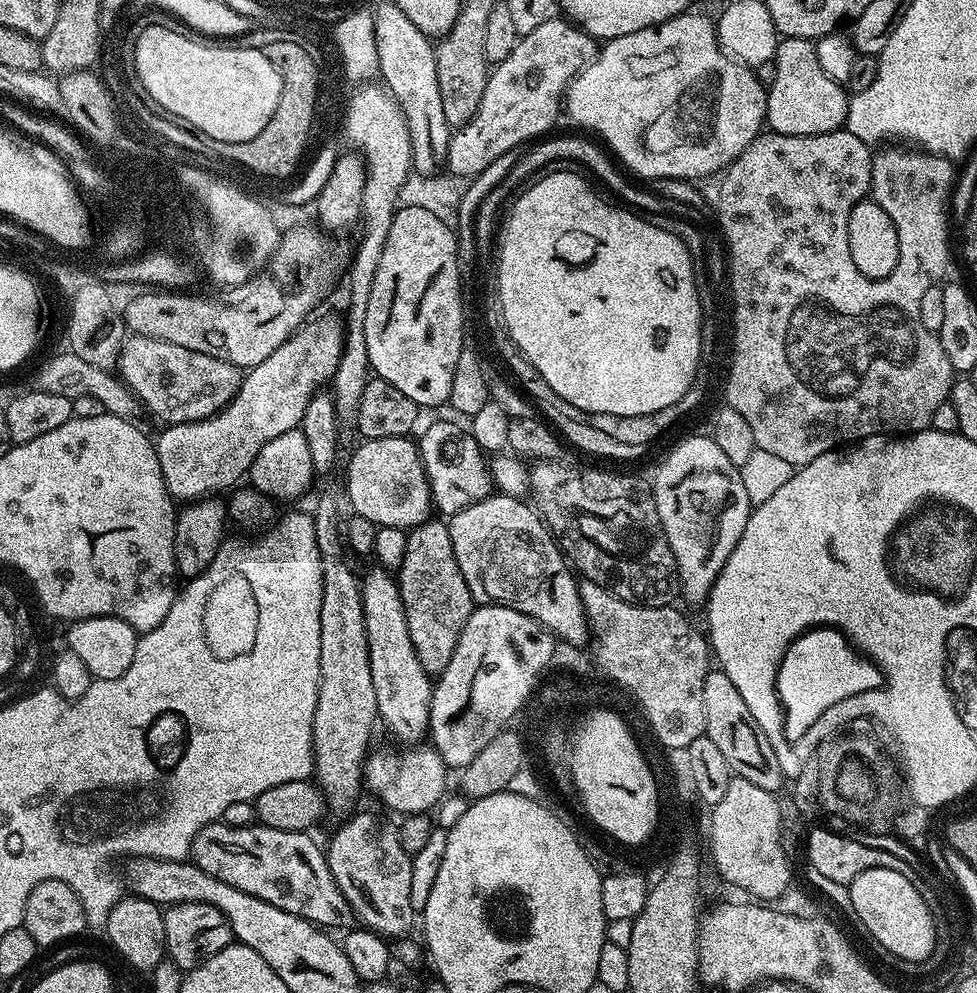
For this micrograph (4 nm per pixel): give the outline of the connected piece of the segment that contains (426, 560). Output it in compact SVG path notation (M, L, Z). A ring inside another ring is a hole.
M435 519L424 521L408 532L405 557L396 572L410 640L418 660L430 676L440 675L448 666L458 636L476 607L458 568L448 527Z

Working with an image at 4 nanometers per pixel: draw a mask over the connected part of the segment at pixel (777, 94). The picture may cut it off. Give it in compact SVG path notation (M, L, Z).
M783 37L776 48L774 59L777 73L774 82L767 85L768 118L767 127L778 134L809 136L839 132L844 128L848 113L849 93L845 85L830 78L818 62L815 43L811 40Z

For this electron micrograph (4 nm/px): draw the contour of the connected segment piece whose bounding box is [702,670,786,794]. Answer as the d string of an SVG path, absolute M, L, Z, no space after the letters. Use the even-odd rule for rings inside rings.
M709 670L706 674L706 682L702 686L702 710L706 710L704 735L718 745L718 751L726 757L733 773L746 778L746 782L754 782L754 786L762 786L762 790L779 793L786 777L778 766L778 754L774 754L774 746L766 742L766 734L758 730L758 722L754 722L742 694L738 694L734 682L730 682L724 672Z

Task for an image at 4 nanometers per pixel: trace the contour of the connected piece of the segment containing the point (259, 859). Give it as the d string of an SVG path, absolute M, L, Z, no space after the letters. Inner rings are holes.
M217 822L208 824L194 838L190 860L202 870L206 870L206 874L214 874L214 878L222 878L226 886L234 886L234 890L246 890L246 894L254 894L254 898L262 898L262 902L270 902L270 906L278 906L278 910L286 910L286 914L294 914L298 918L309 920L311 924L325 930L351 929L354 924L352 907L346 902L342 890L338 890L338 882L334 882L334 874L330 874L325 849L321 845L319 848L310 837L308 832L274 830L265 828L259 822L243 828Z

